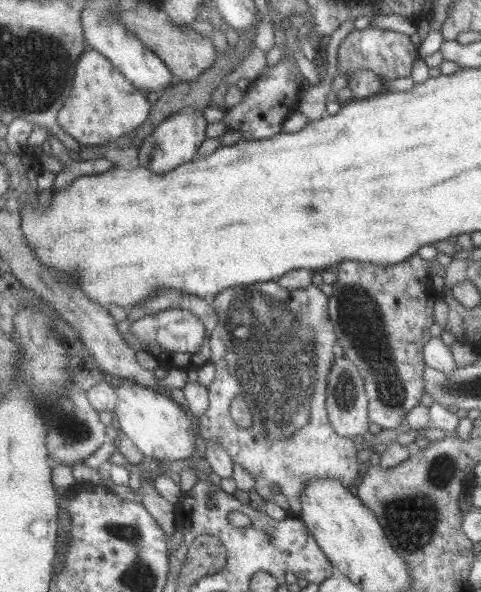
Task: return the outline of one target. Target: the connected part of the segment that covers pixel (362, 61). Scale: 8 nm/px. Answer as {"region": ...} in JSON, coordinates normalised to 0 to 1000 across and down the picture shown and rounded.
{"region":[[[773,44],[751,51],[730,51],[705,74],[699,90],[699,123],[701,127],[719,127],[732,130],[738,120],[761,120],[763,117],[778,122],[784,128],[794,128],[798,135],[823,133],[830,130],[846,130],[854,127],[854,113],[861,100],[869,96],[867,93],[869,78],[857,74],[846,59],[813,52],[798,51]]]}

